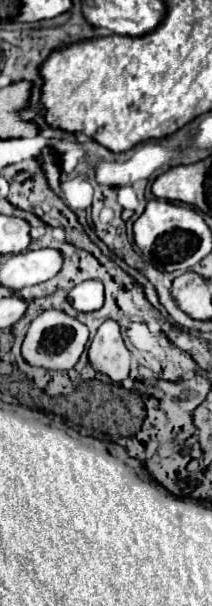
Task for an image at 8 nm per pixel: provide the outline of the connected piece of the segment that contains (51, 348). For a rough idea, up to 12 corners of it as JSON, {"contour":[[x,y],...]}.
{"contour":[[63,310],[31,322],[21,354],[33,366],[69,370],[89,328]]}

